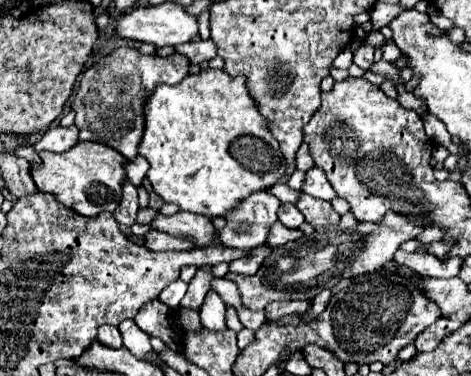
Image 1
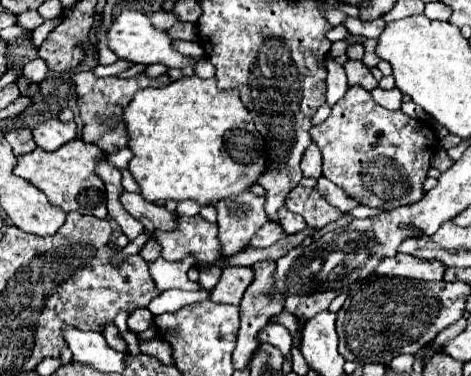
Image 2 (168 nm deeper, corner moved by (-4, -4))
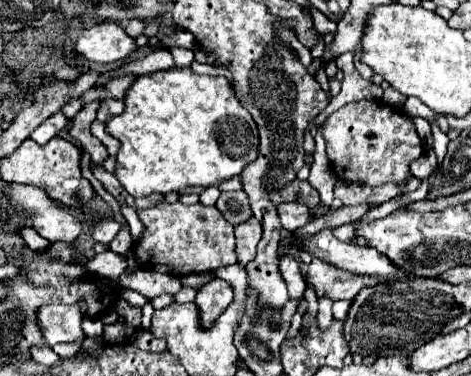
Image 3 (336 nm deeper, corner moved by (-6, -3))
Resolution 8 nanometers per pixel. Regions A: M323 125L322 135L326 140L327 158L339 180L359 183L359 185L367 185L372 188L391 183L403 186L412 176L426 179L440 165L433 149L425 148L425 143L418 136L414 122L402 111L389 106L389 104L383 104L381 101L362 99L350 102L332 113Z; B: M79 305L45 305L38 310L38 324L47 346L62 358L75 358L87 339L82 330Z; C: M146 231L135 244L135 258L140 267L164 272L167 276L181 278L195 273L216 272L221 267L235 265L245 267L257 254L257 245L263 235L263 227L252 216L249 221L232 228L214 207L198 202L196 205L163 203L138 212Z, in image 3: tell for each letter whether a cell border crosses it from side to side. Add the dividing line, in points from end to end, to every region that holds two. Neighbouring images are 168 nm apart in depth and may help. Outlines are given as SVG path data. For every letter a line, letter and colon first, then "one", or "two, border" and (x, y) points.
A: two, border (426, 149), (409, 166), (409, 170), (413, 175)
B: two, border (81, 345), (78, 342), (58, 342), (51, 347)
C: two, border (234, 228), (234, 252), (237, 262)

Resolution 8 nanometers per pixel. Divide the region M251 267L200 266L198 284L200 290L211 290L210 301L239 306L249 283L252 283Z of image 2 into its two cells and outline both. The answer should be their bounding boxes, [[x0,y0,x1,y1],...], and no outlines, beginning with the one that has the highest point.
[[198,266,223,290],[210,266,252,306]]

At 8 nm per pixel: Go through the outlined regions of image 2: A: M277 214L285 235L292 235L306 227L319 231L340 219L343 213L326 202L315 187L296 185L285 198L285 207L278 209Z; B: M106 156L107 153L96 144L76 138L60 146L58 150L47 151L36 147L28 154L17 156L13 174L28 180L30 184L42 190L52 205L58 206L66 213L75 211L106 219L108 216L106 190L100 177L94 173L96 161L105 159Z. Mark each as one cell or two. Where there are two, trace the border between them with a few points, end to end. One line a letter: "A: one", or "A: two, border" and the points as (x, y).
A: two, border (285, 207), (298, 213), (307, 226)
B: one

